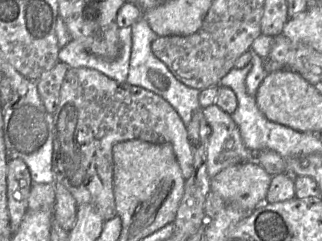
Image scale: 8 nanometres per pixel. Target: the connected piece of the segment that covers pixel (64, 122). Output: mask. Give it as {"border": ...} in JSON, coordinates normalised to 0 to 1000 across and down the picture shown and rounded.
{"border":[[[214,282],[165,473],[161,705],[171,751],[214,788],[239,859],[289,846],[320,917],[363,892],[348,610],[394,581],[534,598],[568,739],[578,747],[590,734],[599,635],[581,527],[516,415],[447,365],[363,340],[295,286]]]}

